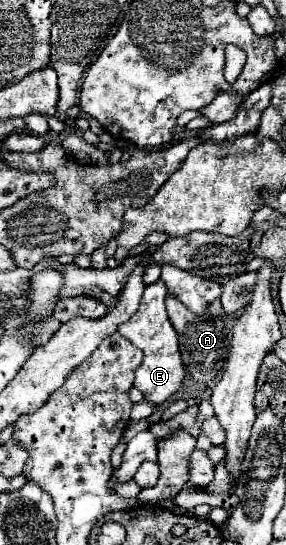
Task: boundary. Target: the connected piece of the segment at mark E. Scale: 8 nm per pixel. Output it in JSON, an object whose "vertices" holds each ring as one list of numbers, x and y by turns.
{"vertices":[[156,280,154,284,148,284,140,302,140,308,136,314,122,326,118,326,118,334,128,338,134,346,138,346,144,352,144,362,136,368,136,380,134,386,144,392,144,398,152,404,162,404,166,398,170,398,184,380,184,368,180,360,178,350,178,336,166,316,164,298,168,290,162,280]]}

